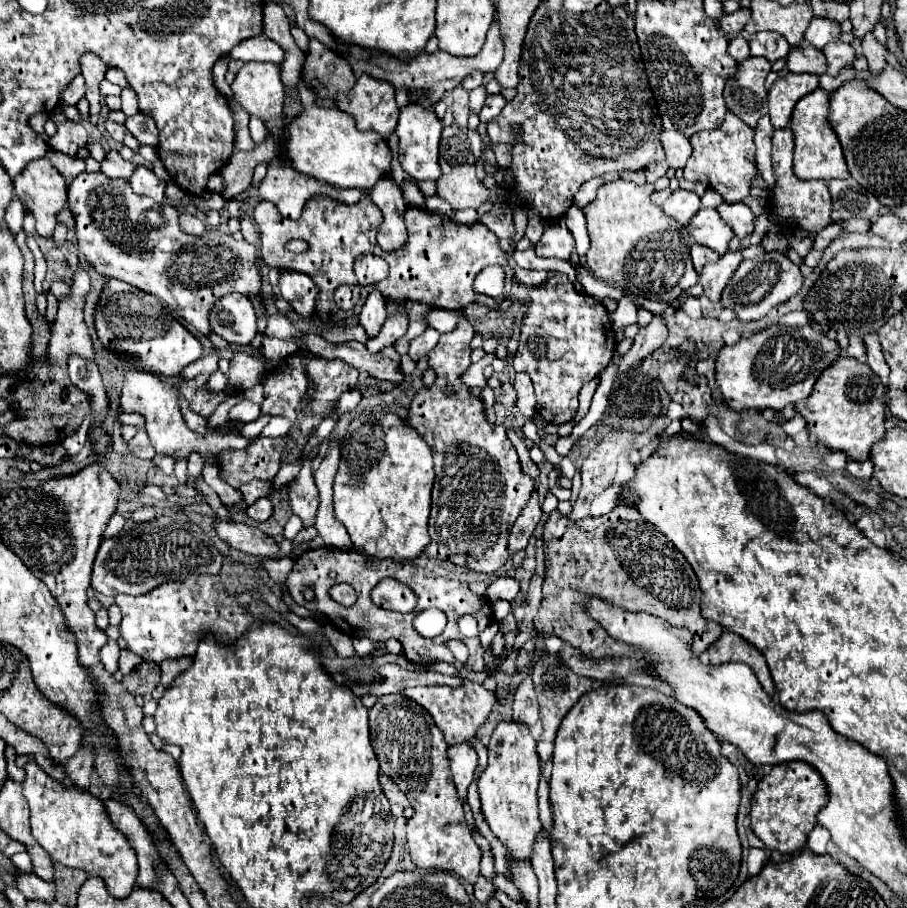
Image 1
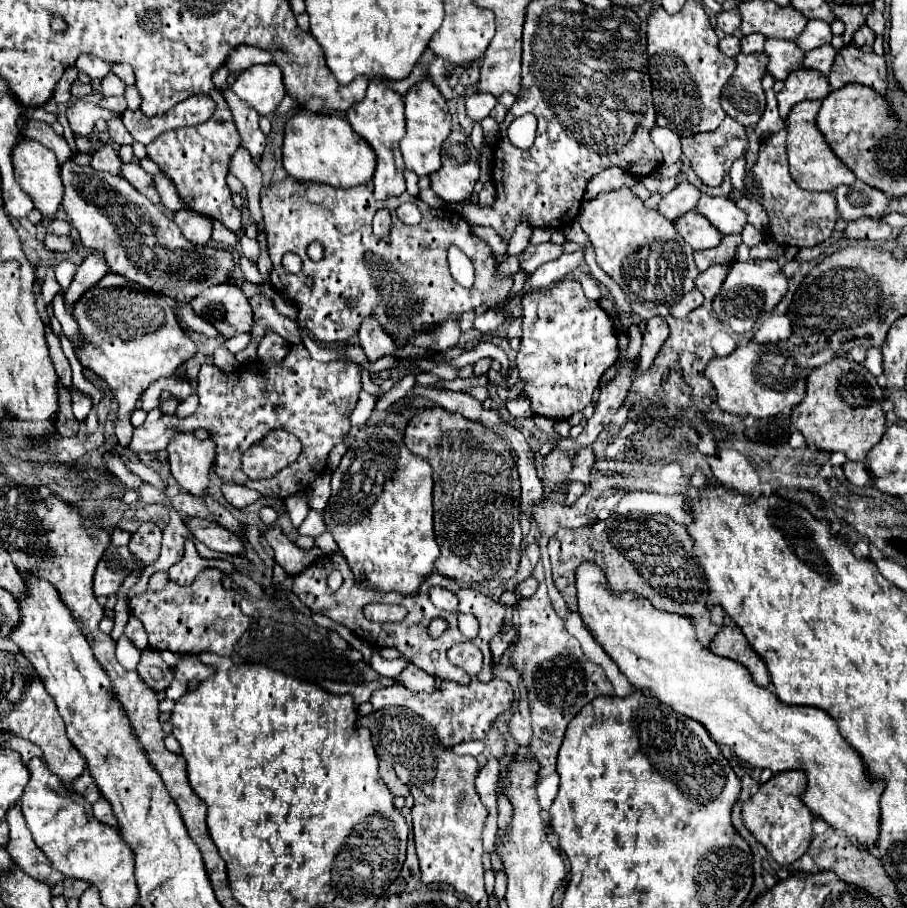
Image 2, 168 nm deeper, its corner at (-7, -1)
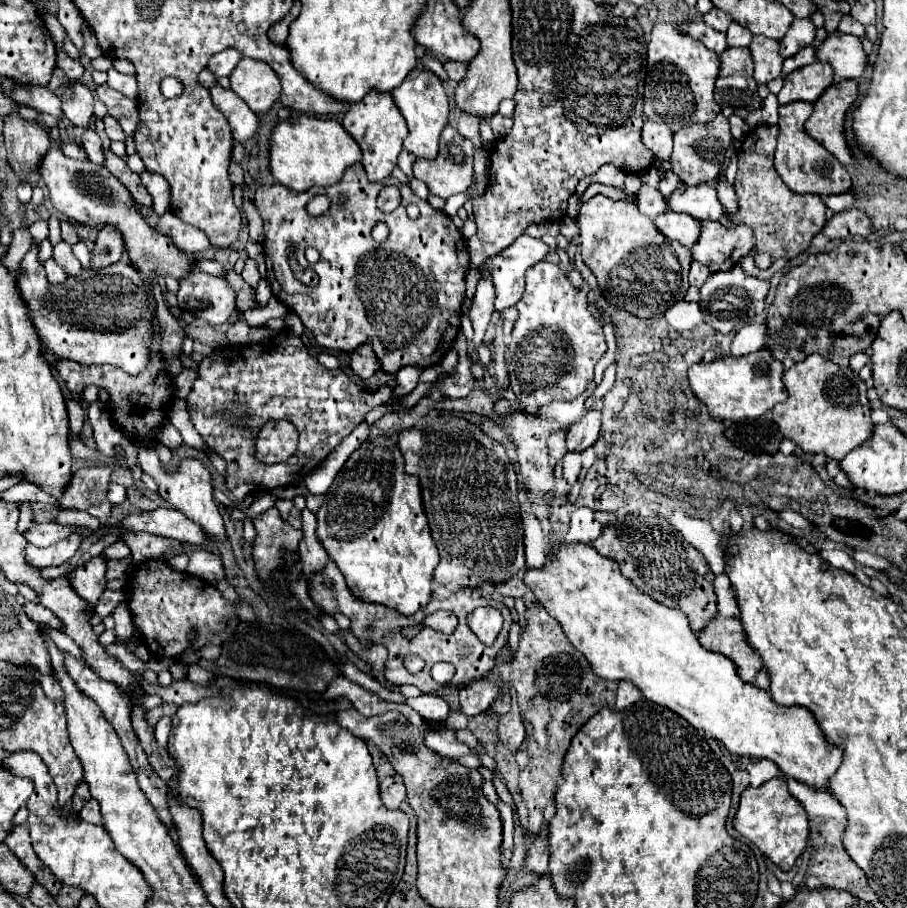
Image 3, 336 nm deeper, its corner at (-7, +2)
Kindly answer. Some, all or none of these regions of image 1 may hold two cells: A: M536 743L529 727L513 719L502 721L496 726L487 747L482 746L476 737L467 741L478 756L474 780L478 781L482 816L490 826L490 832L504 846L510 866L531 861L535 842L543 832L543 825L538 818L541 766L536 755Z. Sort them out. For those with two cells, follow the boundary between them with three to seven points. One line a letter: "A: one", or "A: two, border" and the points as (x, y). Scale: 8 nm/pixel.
A: two, border (487, 747), (488, 758), (479, 780)

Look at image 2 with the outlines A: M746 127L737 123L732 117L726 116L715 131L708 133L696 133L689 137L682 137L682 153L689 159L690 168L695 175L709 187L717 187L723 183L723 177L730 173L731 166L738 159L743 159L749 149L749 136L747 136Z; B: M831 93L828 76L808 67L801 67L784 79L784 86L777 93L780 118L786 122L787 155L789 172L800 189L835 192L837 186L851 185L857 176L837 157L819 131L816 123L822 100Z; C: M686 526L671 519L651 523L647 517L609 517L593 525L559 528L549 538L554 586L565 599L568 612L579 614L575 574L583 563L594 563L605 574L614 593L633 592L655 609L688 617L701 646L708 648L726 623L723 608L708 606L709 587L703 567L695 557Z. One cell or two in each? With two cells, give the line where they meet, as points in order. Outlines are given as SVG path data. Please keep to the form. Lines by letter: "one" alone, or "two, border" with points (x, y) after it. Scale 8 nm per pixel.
A: one
B: two, border (821, 100), (805, 99), (799, 101), (788, 112), (786, 121)
C: one

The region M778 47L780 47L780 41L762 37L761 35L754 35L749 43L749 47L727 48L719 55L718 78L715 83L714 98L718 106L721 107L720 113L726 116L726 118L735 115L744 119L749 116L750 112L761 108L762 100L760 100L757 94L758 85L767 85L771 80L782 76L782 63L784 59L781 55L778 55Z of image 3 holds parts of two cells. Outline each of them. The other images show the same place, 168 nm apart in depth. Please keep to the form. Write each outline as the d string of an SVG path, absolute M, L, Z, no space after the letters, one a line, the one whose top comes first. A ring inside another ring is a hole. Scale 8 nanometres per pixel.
M754 35L749 43L750 59L753 61L753 79L758 85L767 85L782 76L783 57L778 55L780 41Z
M731 47L722 51L718 58L719 69L718 78L715 83L714 98L718 106L721 107L720 113L729 116L747 118L750 112L761 108L762 100L757 94L757 82L753 79L753 61L750 59L748 47Z

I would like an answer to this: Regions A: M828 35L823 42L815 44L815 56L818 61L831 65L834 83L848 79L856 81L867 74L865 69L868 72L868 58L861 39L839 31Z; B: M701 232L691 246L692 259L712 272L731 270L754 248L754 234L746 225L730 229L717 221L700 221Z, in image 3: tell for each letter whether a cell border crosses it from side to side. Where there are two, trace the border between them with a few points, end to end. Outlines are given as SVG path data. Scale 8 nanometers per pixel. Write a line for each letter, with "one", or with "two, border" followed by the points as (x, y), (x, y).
A: one
B: one

